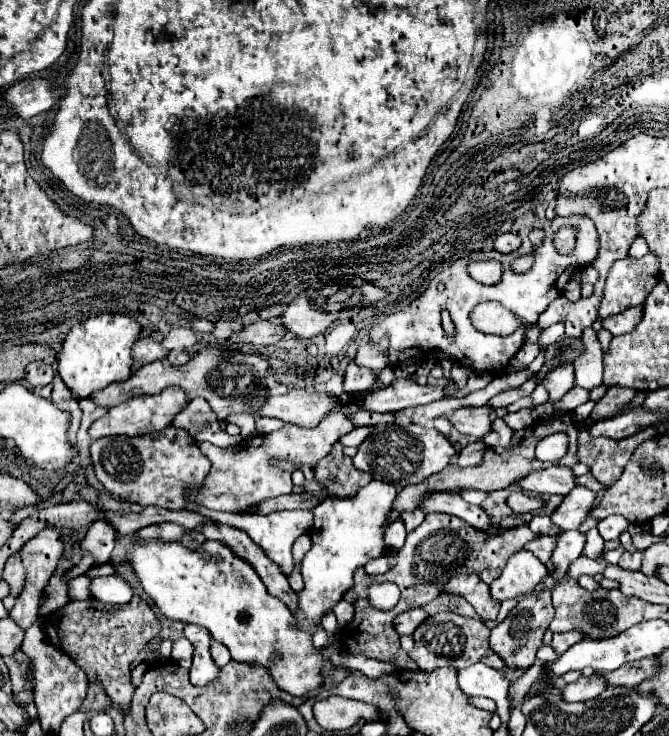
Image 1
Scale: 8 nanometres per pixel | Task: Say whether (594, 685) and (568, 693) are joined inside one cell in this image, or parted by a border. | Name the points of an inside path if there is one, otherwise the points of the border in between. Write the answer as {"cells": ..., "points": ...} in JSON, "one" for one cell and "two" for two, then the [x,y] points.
{"cells":"one","points":[[581,692]]}

